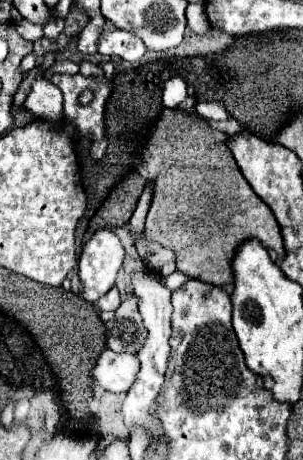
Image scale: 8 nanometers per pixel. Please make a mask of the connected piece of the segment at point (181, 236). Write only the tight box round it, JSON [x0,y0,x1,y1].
[135,110,285,286]

